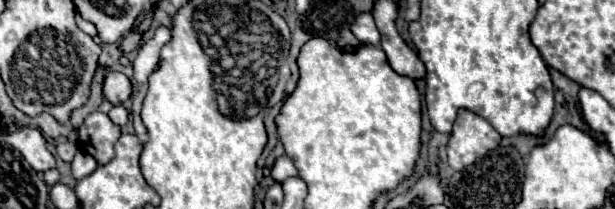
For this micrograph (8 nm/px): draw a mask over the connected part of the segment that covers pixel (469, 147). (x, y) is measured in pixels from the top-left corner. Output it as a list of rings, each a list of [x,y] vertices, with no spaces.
[[[460,108],[448,140],[448,166],[464,170],[476,158],[500,146],[502,136],[496,128],[478,114]]]

